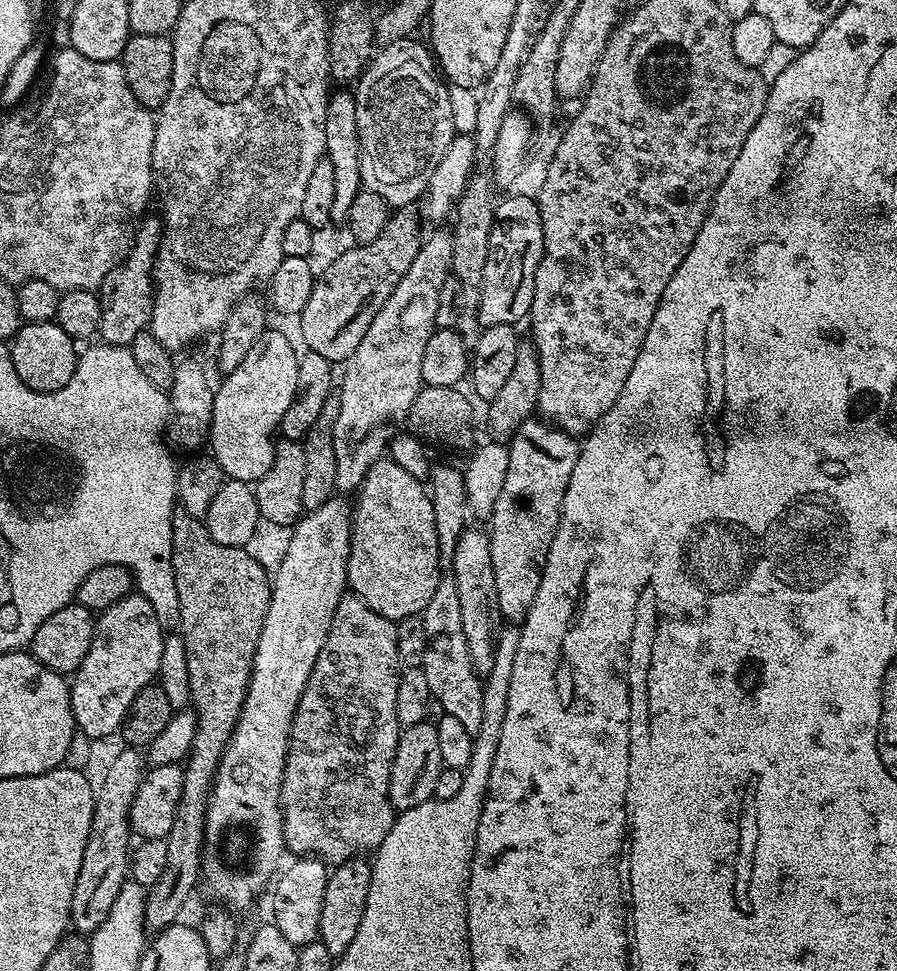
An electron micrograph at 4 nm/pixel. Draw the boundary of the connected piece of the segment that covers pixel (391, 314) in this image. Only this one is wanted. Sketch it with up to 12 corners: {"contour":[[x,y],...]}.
{"contour":[[425,239],[343,365],[336,492],[355,493],[422,389],[452,270]]}

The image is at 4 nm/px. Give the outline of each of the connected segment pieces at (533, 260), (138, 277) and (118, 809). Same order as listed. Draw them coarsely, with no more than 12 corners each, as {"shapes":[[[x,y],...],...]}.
{"shapes":[[[501,199],[478,306],[484,328],[531,313],[539,203]],[[161,217],[136,225],[98,289],[98,336],[131,345],[152,319]],[[125,747],[98,784],[71,927],[91,934],[130,876],[146,760]]]}

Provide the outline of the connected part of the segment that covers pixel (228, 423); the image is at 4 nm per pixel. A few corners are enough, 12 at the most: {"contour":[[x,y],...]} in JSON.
{"contour":[[265,330],[213,398],[227,479],[270,470],[298,386],[297,349]]}

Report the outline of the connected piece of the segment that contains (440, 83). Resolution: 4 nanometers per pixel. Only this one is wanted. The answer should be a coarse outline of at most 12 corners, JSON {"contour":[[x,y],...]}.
{"contour":[[416,40],[354,84],[362,185],[423,197],[457,135]]}

